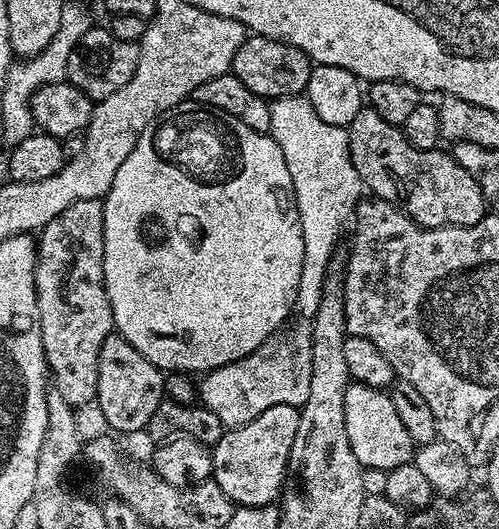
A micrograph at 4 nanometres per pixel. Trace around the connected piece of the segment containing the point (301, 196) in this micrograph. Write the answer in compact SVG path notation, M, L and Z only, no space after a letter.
M304 94L281 96L270 103L269 109L269 132L283 150L283 158L287 158L287 170L291 170L293 193L303 230L303 274L299 274L299 312L301 308L302 317L312 318L317 313L317 299L321 297L325 270L338 247L337 239L341 236L341 230L344 226L346 229L354 215L357 201L362 199L363 185L351 162L348 131L323 122L323 118L315 114L315 106L311 106Z

